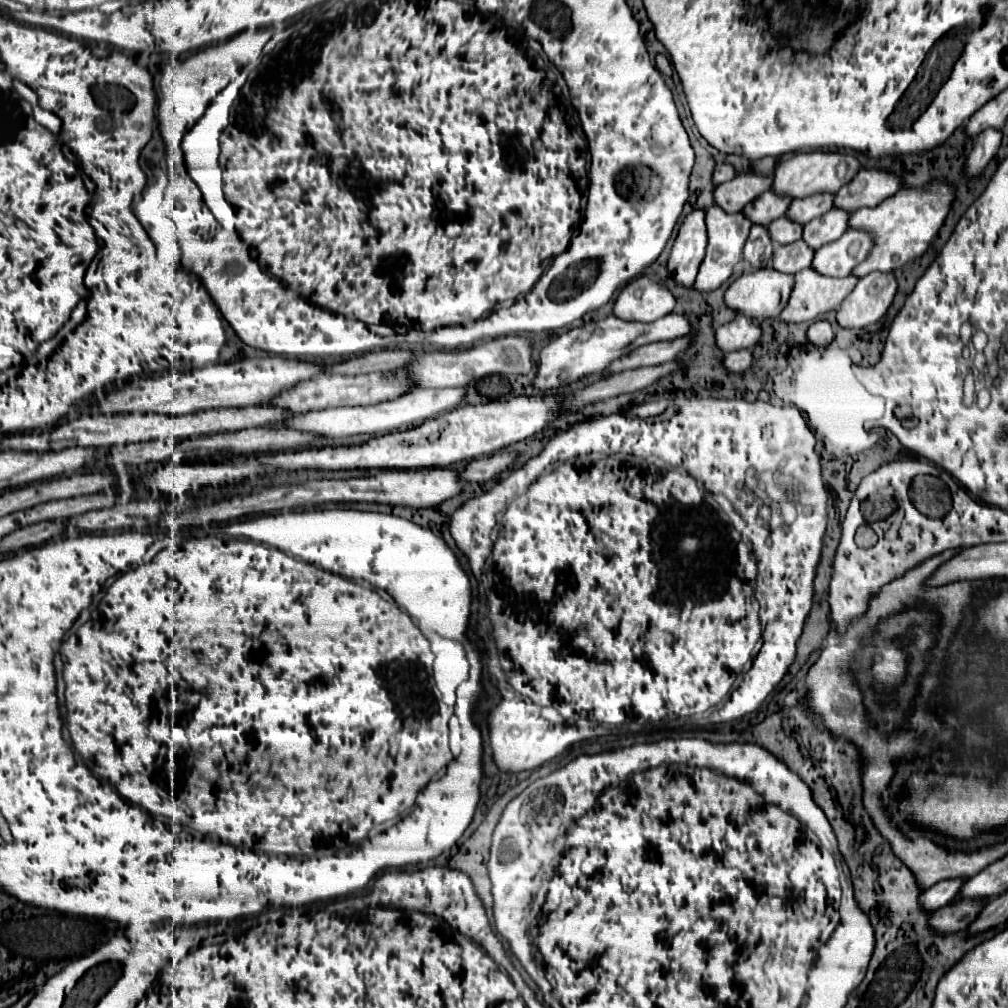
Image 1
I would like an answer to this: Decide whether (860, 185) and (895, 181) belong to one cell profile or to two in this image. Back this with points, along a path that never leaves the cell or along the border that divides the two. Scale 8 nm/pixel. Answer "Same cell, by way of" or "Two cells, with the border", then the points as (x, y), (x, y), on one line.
Same cell, by way of (859, 192)

